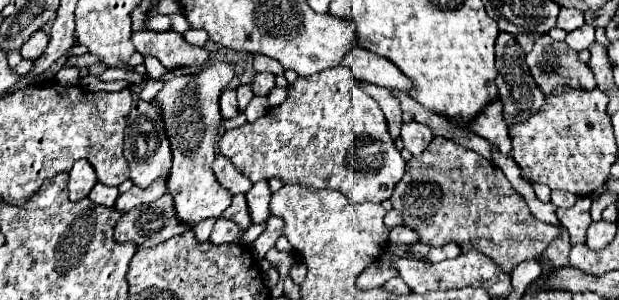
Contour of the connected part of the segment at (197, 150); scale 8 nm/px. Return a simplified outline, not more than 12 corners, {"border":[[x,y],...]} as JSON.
{"border":[[234,67],[168,75],[154,99],[172,145],[166,191],[182,225],[218,219],[220,93]]}

